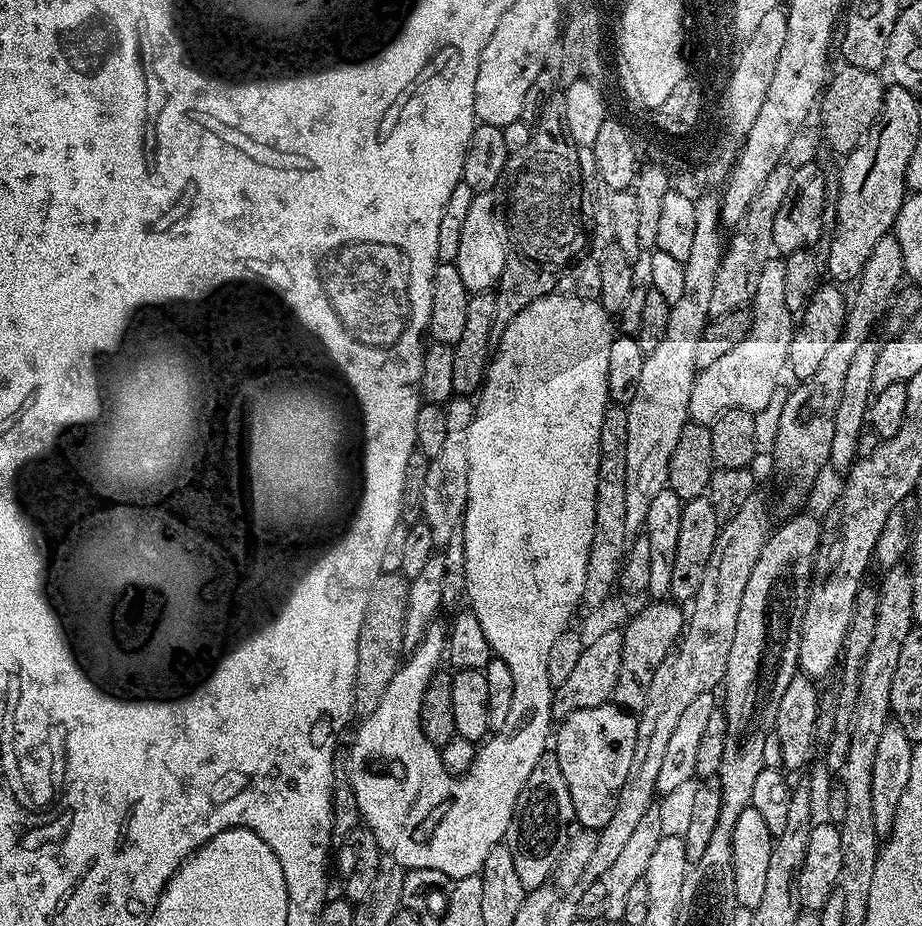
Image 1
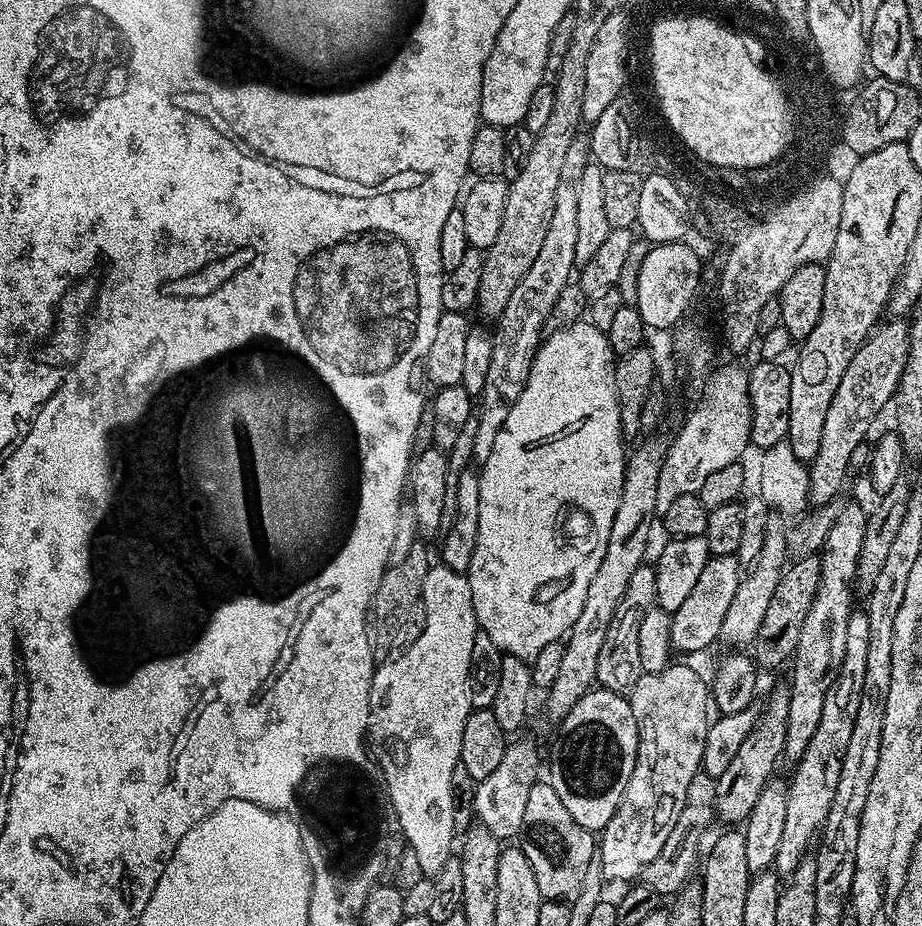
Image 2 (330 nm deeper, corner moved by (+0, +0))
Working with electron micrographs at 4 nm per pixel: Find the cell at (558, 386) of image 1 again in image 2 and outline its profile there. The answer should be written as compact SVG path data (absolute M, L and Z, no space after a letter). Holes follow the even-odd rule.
M591 322L571 324L557 332L547 333L536 352L536 357L532 360L530 378L522 394L518 394L518 402L514 402L514 407L510 409L504 429L500 431L498 438L494 438L494 450L490 450L490 458L486 458L486 462L479 469L478 546L474 546L474 558L470 558L466 575L472 588L473 610L479 631L490 634L494 646L501 648L507 655L529 661L540 654L547 645L555 640L563 641L567 637L574 622L578 622L578 614L582 614L582 606L586 602L586 590L590 590L590 582L602 563L602 554L606 554L610 526L614 526L614 514L618 514L618 498L622 498L626 463L626 451L624 452L623 444L625 441L622 439L620 430L618 394L614 386L616 360L613 356L608 333L598 330Z

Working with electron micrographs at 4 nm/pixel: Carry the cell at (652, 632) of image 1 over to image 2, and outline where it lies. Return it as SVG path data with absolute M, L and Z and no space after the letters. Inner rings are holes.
M712 556L706 566L702 566L702 575L698 577L694 590L690 590L682 606L678 606L678 610L672 613L670 636L673 649L677 653L709 651L713 644L708 640L708 636L719 641L726 610L730 610L730 601L734 599L741 579L742 565L735 556Z

